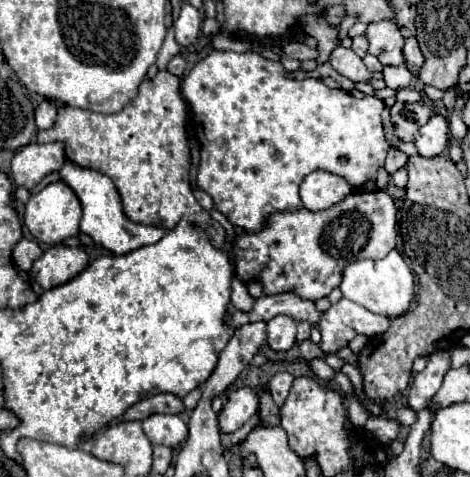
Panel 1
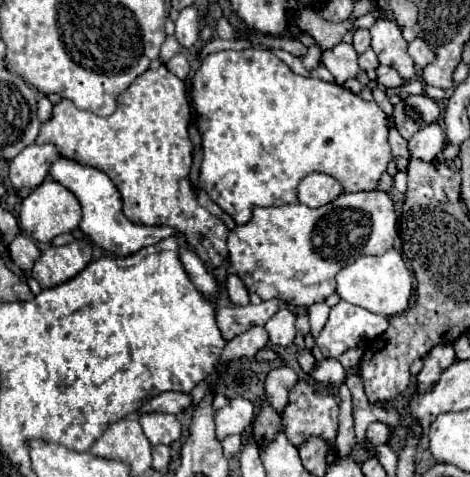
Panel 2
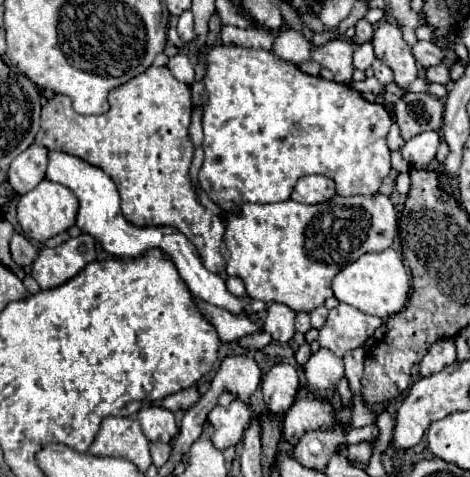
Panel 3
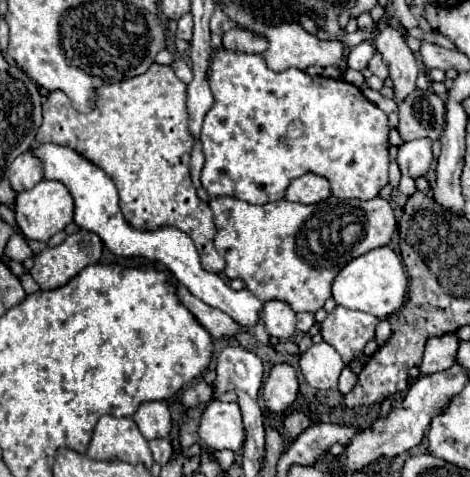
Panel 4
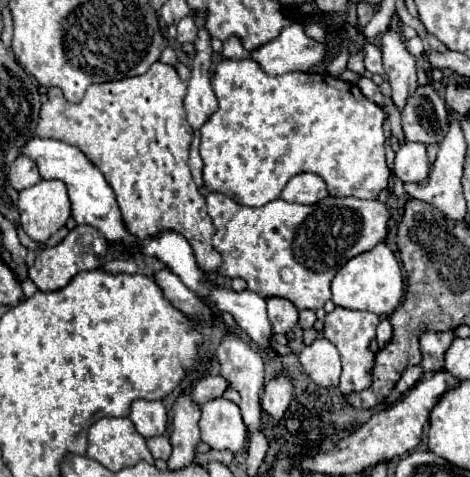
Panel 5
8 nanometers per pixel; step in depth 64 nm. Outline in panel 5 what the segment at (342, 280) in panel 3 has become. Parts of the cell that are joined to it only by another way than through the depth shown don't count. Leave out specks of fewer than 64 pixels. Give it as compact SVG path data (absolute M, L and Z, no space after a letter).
M380 242L376 248L348 260L332 280L332 302L350 310L368 310L378 316L388 316L396 310L404 296L404 278L394 252Z

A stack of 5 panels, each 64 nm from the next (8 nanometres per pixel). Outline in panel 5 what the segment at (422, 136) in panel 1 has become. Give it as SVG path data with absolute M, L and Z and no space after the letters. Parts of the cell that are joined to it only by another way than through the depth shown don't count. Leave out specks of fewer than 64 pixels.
M404 142L394 158L394 172L402 182L424 182L430 172L426 144Z

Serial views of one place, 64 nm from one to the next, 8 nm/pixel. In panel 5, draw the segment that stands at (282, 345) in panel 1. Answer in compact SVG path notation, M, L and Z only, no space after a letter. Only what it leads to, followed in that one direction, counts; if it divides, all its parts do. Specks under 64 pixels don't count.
M268 298L268 320L272 324L274 334L288 334L298 322L298 310L290 300L284 298Z

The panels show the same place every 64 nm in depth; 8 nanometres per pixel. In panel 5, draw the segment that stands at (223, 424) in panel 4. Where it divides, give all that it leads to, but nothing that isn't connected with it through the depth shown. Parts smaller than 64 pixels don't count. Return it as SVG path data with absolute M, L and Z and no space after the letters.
M216 398L204 404L198 428L202 442L214 450L240 452L246 448L248 430L242 422L240 408L230 400Z

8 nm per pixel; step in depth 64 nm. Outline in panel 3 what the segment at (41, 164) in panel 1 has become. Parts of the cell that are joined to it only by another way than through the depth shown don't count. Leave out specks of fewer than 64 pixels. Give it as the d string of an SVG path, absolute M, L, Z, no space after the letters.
M32 144L12 160L8 182L18 194L30 192L44 180L46 166L48 166L48 148Z

